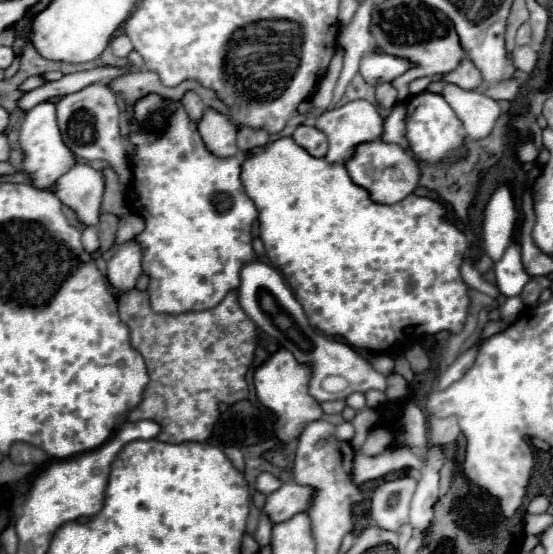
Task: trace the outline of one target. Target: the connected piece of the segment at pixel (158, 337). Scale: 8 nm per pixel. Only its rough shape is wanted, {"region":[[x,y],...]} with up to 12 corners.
{"region":[[237,291],[169,315],[119,297],[151,377],[129,421],[165,443],[213,437],[247,399],[261,341]]}

